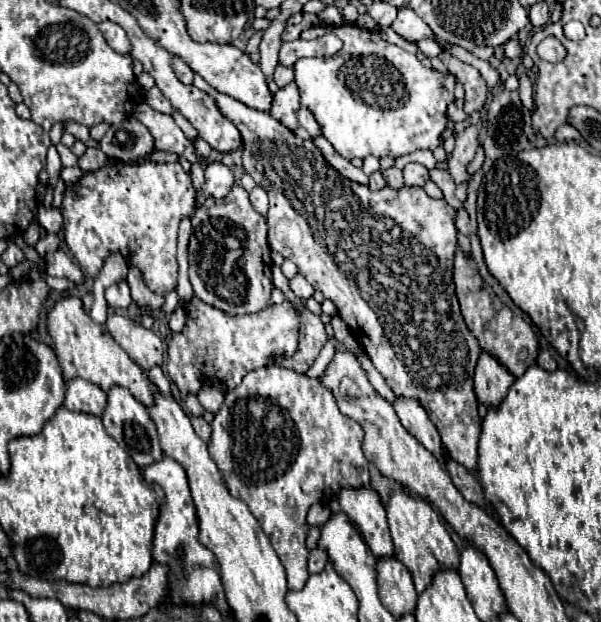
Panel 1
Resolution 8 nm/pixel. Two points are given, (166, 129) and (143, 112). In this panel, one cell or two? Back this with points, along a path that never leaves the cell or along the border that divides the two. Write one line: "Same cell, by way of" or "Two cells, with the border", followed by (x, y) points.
Same cell, by way of (154, 123)

